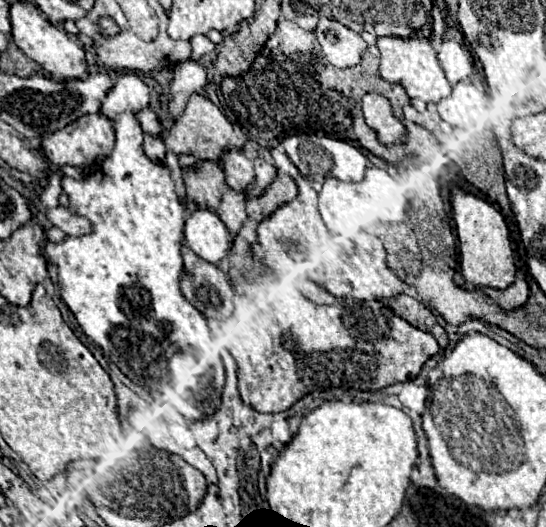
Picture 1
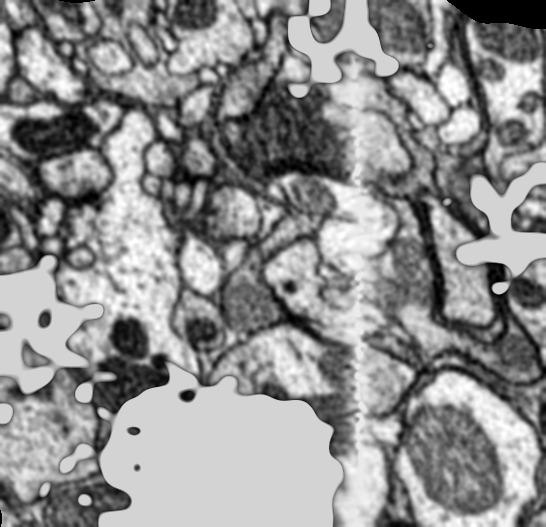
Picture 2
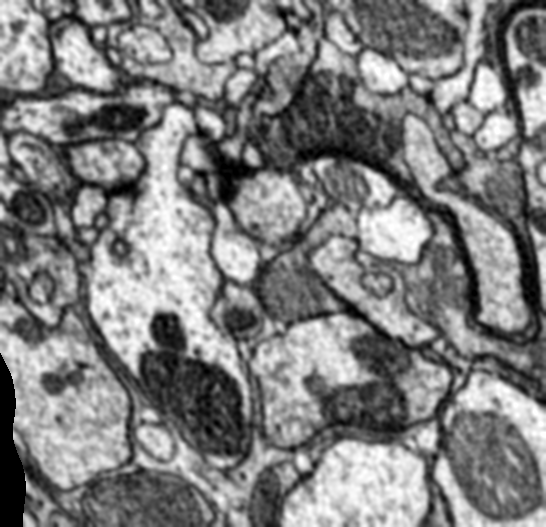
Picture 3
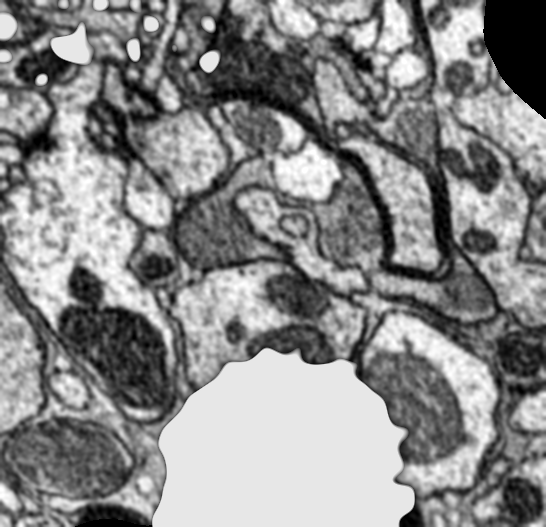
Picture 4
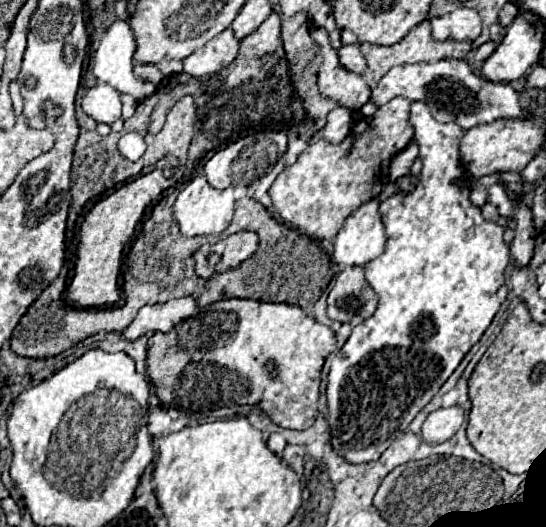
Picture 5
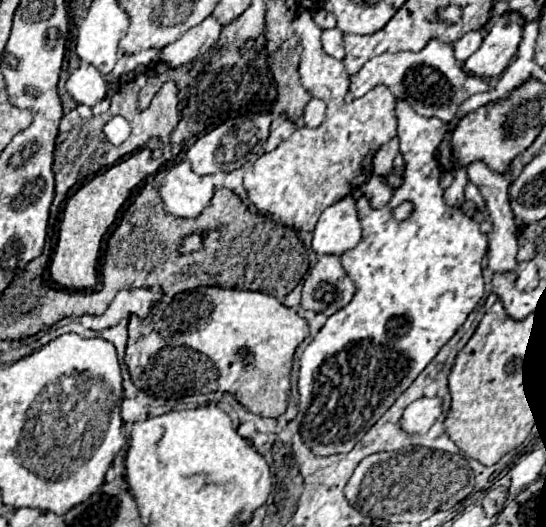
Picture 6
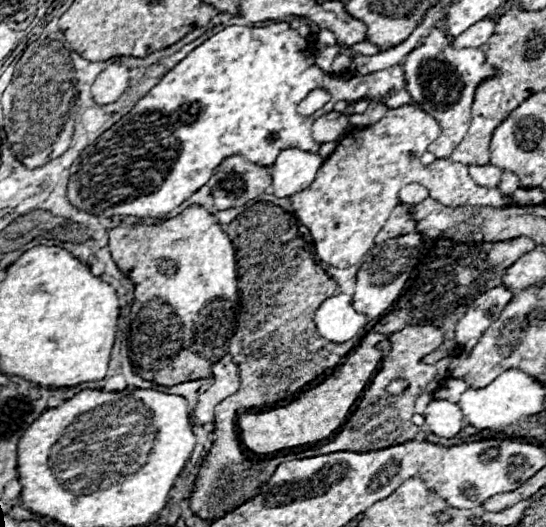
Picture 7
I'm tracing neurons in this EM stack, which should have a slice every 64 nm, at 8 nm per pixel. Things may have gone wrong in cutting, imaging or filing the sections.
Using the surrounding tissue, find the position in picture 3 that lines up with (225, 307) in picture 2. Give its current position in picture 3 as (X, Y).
(264, 295)

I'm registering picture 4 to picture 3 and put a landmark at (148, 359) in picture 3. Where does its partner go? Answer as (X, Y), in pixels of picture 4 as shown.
(68, 308)

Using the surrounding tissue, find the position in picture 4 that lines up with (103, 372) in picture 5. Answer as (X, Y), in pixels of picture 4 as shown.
(401, 337)

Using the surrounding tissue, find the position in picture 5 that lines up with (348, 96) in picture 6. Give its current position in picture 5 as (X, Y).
(367, 106)

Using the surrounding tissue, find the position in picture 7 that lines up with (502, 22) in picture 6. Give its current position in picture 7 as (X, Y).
(499, 3)

